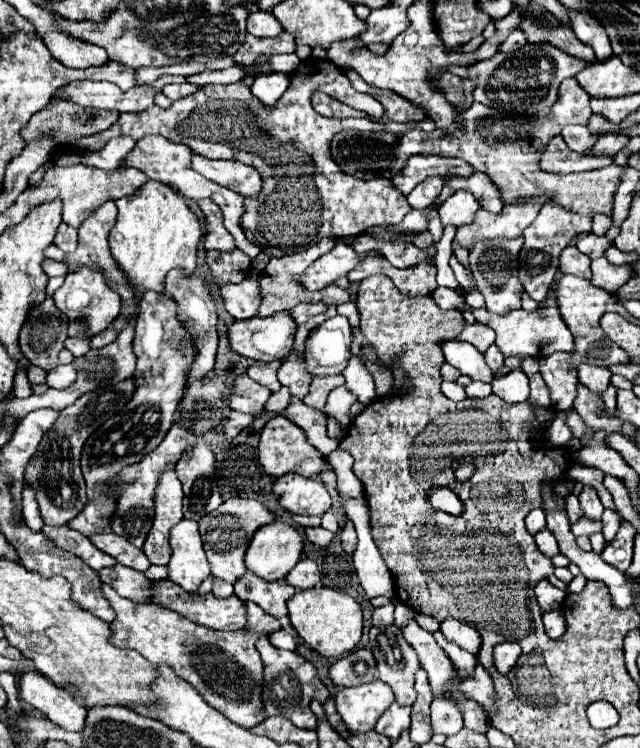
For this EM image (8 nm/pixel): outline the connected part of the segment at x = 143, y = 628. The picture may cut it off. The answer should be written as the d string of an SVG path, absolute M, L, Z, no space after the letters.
M103 585L103 593L105 599L109 601L109 605L113 607L113 611L117 611L117 617L113 623L109 623L111 627L111 645L117 645L119 649L133 649L137 653L141 653L145 659L149 659L151 663L167 663L171 667L175 667L175 671L189 681L203 697L209 705L215 705L215 709L223 709L223 713L227 713L227 717L231 717L231 721L239 721L239 725L259 725L263 721L263 711L261 711L261 685L263 685L263 661L255 649L255 641L261 635L271 635L273 631L279 631L281 625L279 621L265 613L259 605L247 601L247 625L243 629L237 631L215 631L203 625L197 625L193 621L187 621L183 615L159 607L155 603L135 603L127 597L121 597L115 589Z

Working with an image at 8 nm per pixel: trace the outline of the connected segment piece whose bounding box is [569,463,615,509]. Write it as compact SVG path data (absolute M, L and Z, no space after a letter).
M573 463L573 465L571 465L571 473L569 473L569 477L571 477L573 481L583 483L583 485L591 485L591 487L597 491L601 503L603 503L605 507L615 509L615 505L613 505L613 497L611 497L611 493L609 493L609 491L605 489L605 485L603 485L603 475L601 475L601 471L597 471L597 469L587 469L585 465Z

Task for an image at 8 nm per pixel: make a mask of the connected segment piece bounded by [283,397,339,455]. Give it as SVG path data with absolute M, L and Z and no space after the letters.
M295 399L291 401L289 409L283 411L283 415L287 419L291 419L295 425L299 425L311 439L311 443L323 453L323 455L329 455L331 451L337 449L337 441L333 441L329 435L327 435L327 415L323 411L317 411L309 405L305 405L301 399Z

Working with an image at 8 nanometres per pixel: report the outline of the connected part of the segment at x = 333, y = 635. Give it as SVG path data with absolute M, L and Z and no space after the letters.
M313 587L307 591L297 591L289 601L289 619L299 637L309 643L323 657L339 657L349 653L361 639L363 617L359 603L343 591L335 591L329 587Z

